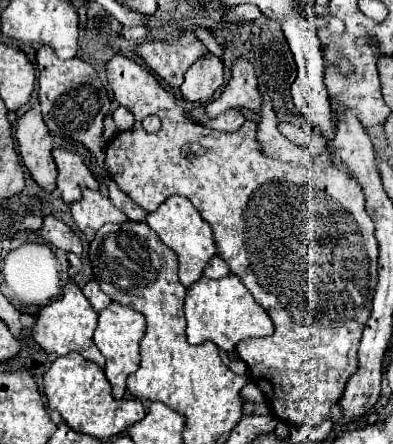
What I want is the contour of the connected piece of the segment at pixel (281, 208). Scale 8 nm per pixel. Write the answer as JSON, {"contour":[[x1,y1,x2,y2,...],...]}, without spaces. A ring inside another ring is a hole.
{"contour":[[115,54,109,62,107,62,107,80,109,86,113,88,115,100,125,106,127,110,133,112,135,116,135,124,131,130,127,132,117,132,105,146,105,168,109,172,109,178,119,186,119,190,123,190,133,202,137,202,139,206,143,206,147,212,153,212,155,208,159,208,159,204,163,200,167,200,173,194,179,196,187,196,193,206,197,206,197,210,201,212,201,216,211,224,213,232,215,232,215,240,217,240,217,248,219,248,219,256,231,266,231,272,237,274,243,284,251,290,251,294,255,296,255,300,265,306,265,310,269,312,269,316,273,318,275,324,275,332,271,336,265,338,245,338,239,342,239,346,235,346,239,358,243,362,249,364,249,372,251,372,251,380,257,382,259,386,263,384,263,392,267,396,267,402,273,408,273,414,277,418,281,418,287,424,309,424,309,426,317,426,321,424,325,418,329,418,329,408,333,402,337,402,343,394,343,388,347,384,347,380,357,372,359,368,359,356,357,356,357,348,359,348,359,338,363,332,363,326,371,314,371,298,375,294,375,286,377,286,377,240,375,240,375,224,369,218,367,210,365,210,365,194,359,186,359,182,347,174,347,170,339,164,333,162,333,154,329,154,329,148,321,150,319,156,315,156,313,164,309,166,301,166,301,164,293,164,293,162,279,162,273,160,269,156,265,156,261,152,261,144,257,142,257,122,247,120,239,130,227,134,227,132,217,132,213,128,205,128,201,124,195,124,187,114,189,110,185,108,185,102,173,92,167,90,159,84,159,80,153,76,153,72,145,66,141,66,139,62,123,56,123,54],[149,114,157,114,161,118,161,130,157,134,149,134,143,130,141,120]]}

